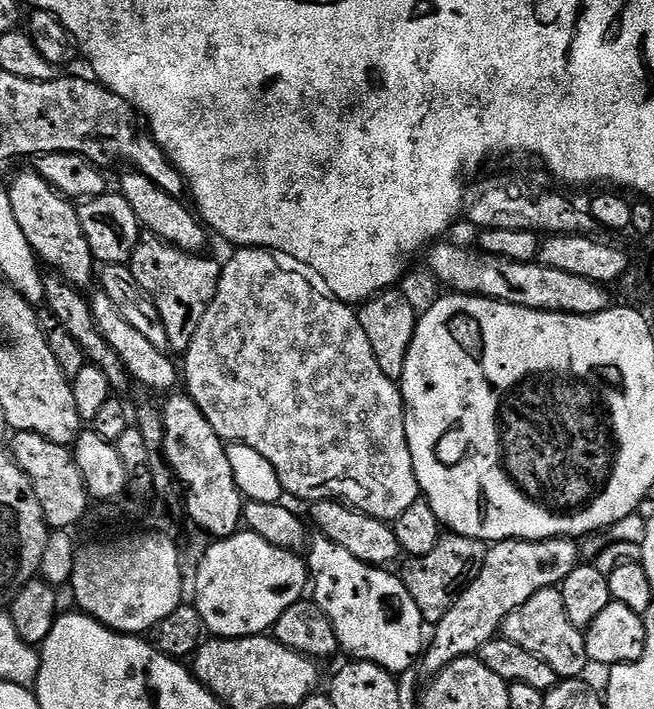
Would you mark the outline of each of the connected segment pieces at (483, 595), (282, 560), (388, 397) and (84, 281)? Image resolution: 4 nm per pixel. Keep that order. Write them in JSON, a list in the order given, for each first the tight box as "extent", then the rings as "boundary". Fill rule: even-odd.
[{"extent":[422,538,582,677],"boundary":[[[572,538],[558,540],[501,540],[489,547],[482,570],[474,582],[446,610],[446,618],[434,625],[433,634],[422,653],[425,677],[439,674],[450,662],[463,656],[476,656],[482,645],[497,639],[504,620],[518,606],[526,606],[534,594],[543,588],[555,588],[564,583],[566,574],[581,563],[582,556]]]},{"extent":[194,530,310,640],"boundary":[[[241,530],[233,536],[216,538],[204,552],[196,568],[196,597],[194,603],[205,629],[213,637],[233,640],[239,636],[262,636],[275,629],[278,618],[298,601],[305,599],[310,588],[310,573],[303,555],[266,542],[258,534]]]},{"extent":[182,248,422,522],"boundary":[[[240,248],[239,250],[233,252],[236,253],[229,258],[228,264],[226,260],[226,263],[221,267],[218,293],[215,294],[214,300],[210,304],[210,308],[206,310],[205,317],[202,318],[198,324],[198,328],[194,332],[193,341],[184,353],[184,359],[186,359],[186,362],[185,364],[182,364],[182,370],[184,373],[184,386],[185,382],[187,386],[187,388],[185,388],[187,395],[189,395],[192,401],[198,405],[203,416],[206,417],[208,422],[210,422],[210,426],[215,429],[215,432],[219,434],[222,440],[226,442],[246,444],[250,446],[250,448],[254,448],[254,450],[260,448],[258,452],[262,454],[263,458],[266,458],[266,461],[270,462],[270,465],[274,466],[274,470],[277,471],[278,479],[281,482],[283,491],[287,493],[288,496],[297,496],[300,500],[308,500],[307,502],[315,502],[317,500],[339,500],[359,511],[364,512],[367,516],[373,516],[379,520],[394,522],[398,518],[398,514],[402,514],[406,511],[407,508],[415,502],[415,500],[421,499],[422,493],[420,491],[420,487],[418,486],[418,482],[416,481],[416,475],[414,474],[414,462],[410,458],[410,446],[406,442],[404,397],[400,395],[400,389],[397,381],[386,378],[386,374],[382,374],[382,369],[378,366],[378,358],[374,358],[374,350],[370,350],[370,338],[366,338],[366,330],[362,330],[362,326],[360,325],[360,318],[357,309],[345,304],[342,300],[336,299],[335,296],[329,294],[327,291],[321,290],[315,283],[312,285],[311,282],[307,280],[309,277],[305,275],[303,271],[300,271],[301,273],[291,272],[290,269],[283,268],[283,266],[279,264],[281,261],[277,259],[273,253],[263,248]]]},{"extent":[8,170,98,290],"boundary":[[[35,170],[20,172],[13,178],[8,188],[10,206],[14,210],[14,218],[18,218],[18,226],[22,226],[22,234],[26,234],[26,242],[30,242],[39,263],[55,270],[81,290],[93,283],[98,272],[97,261],[92,258],[90,245],[86,243],[86,234],[82,234],[82,222],[78,222],[77,205],[57,192],[51,184],[46,183]]]}]

